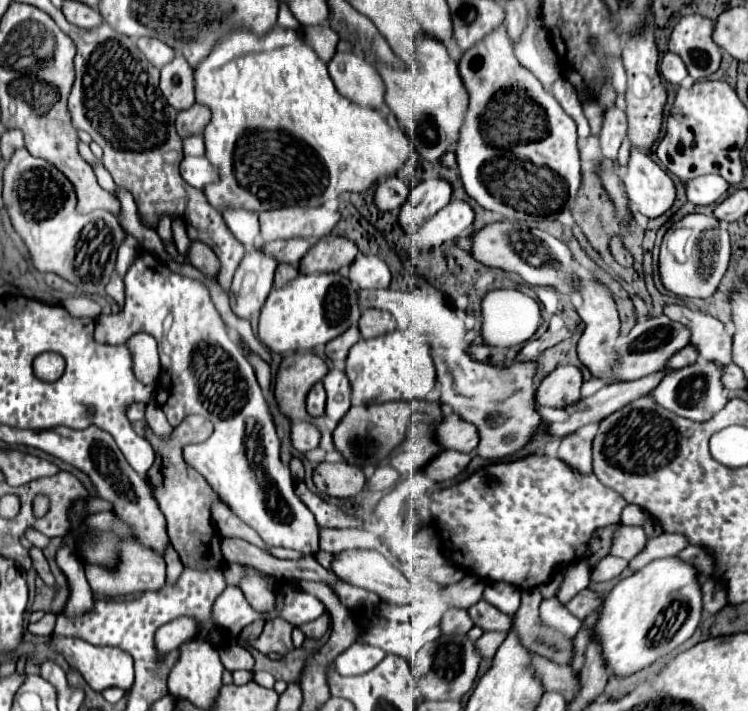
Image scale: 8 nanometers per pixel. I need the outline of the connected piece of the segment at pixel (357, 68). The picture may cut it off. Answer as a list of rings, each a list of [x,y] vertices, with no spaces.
[[[336,52],[328,62],[334,86],[362,106],[378,110],[384,102],[384,82],[378,72],[356,52]]]

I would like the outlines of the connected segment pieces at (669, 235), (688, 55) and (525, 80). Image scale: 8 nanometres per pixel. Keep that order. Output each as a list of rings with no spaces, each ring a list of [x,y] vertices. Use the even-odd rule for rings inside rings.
[[[688,214],[668,228],[660,246],[660,278],[662,284],[678,294],[688,298],[708,298],[716,292],[728,262],[732,246],[730,234],[714,214]]]
[[[698,14],[684,16],[672,32],[668,50],[678,54],[694,80],[714,74],[720,66],[720,50],[712,42],[712,20]]]
[[[500,26],[498,30],[492,30],[482,42],[476,42],[466,50],[458,62],[458,70],[470,96],[456,146],[458,170],[468,196],[472,196],[482,208],[520,224],[554,220],[558,212],[570,210],[582,184],[576,122],[560,108],[554,96],[544,90],[542,82],[538,82],[538,78],[516,60],[506,28]]]

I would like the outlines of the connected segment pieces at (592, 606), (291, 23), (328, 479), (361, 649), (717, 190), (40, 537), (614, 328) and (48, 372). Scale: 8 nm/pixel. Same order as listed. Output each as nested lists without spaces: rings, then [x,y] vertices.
[[[584,588],[582,592],[578,592],[578,594],[566,604],[566,608],[568,608],[578,620],[584,622],[584,618],[586,618],[590,612],[596,612],[596,610],[600,608],[600,604],[602,604],[600,596],[598,596],[594,590]]]
[[[282,4],[280,6],[280,14],[278,14],[278,24],[284,28],[296,28],[296,18],[292,16],[292,12]]]
[[[322,462],[314,470],[314,484],[334,498],[352,498],[366,488],[366,476],[358,466],[346,462]]]
[[[354,642],[348,650],[344,650],[340,656],[336,656],[334,670],[342,676],[364,674],[364,672],[372,670],[376,664],[380,664],[384,656],[386,656],[386,652],[376,646]]]
[[[698,176],[690,182],[684,182],[684,186],[686,186],[688,202],[702,206],[722,200],[728,190],[728,182],[720,176]]]
[[[28,530],[28,532],[26,532],[26,538],[28,538],[36,548],[40,548],[40,550],[44,550],[44,548],[50,544],[50,538],[44,536],[44,534],[40,534],[40,532],[36,532],[36,530]]]
[[[578,276],[578,282],[574,282],[574,290],[572,290],[582,302],[576,304],[576,312],[582,318],[582,322],[586,324],[586,330],[582,332],[582,338],[578,342],[578,356],[580,362],[598,378],[604,380],[612,380],[612,366],[618,358],[616,350],[614,350],[614,342],[620,334],[620,318],[618,318],[618,310],[616,310],[616,302],[614,296],[610,292],[610,288],[602,282],[598,282],[592,276]]]
[[[44,352],[44,354],[36,356],[36,360],[34,360],[34,374],[40,380],[54,382],[64,374],[64,366],[66,366],[66,362],[64,362],[64,358],[60,354]]]

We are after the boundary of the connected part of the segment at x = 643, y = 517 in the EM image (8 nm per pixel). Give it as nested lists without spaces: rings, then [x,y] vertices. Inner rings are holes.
[[[628,504],[624,510],[622,510],[622,524],[626,526],[644,526],[646,520],[650,518],[650,514],[646,510],[642,510],[640,506],[634,506],[634,504]]]

